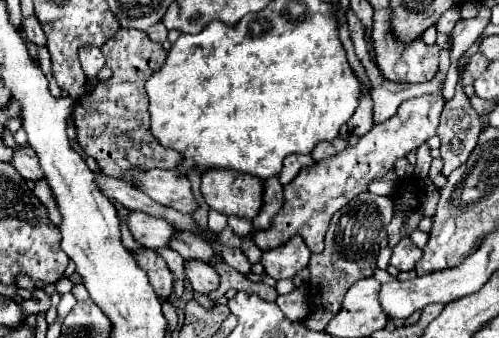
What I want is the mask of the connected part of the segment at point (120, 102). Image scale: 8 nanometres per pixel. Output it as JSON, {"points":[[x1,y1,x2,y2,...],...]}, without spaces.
{"points":[[119,28,101,50,113,76,105,82,97,82,93,90,75,100,73,124,79,146,97,160,103,174,119,180,133,168,143,172,151,168,177,168,183,156,155,142,149,130,149,98,145,92,145,82,165,64,167,52,161,44,151,42,145,32,131,28]]}

